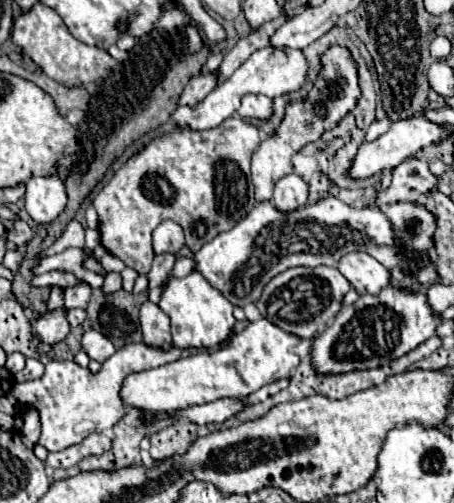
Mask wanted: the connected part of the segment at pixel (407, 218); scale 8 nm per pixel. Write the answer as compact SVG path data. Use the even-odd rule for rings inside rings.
M395 203L383 209L387 219L391 219L395 227L395 235L403 247L427 253L431 249L435 219L425 207L417 207L413 203Z

